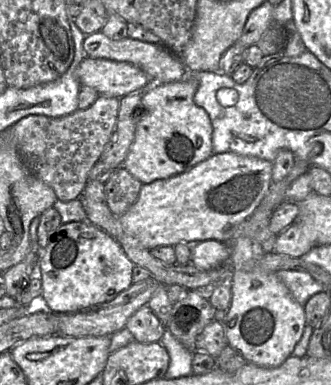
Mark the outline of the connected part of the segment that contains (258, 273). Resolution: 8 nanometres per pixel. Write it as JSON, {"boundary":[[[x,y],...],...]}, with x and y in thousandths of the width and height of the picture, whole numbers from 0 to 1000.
{"boundary":[[[716,610],[692,636],[707,714],[698,735],[698,790],[674,836],[689,894],[749,943],[834,956],[885,917],[927,847],[918,795],[900,787],[831,709],[773,694],[770,675],[795,662],[779,629]]]}

